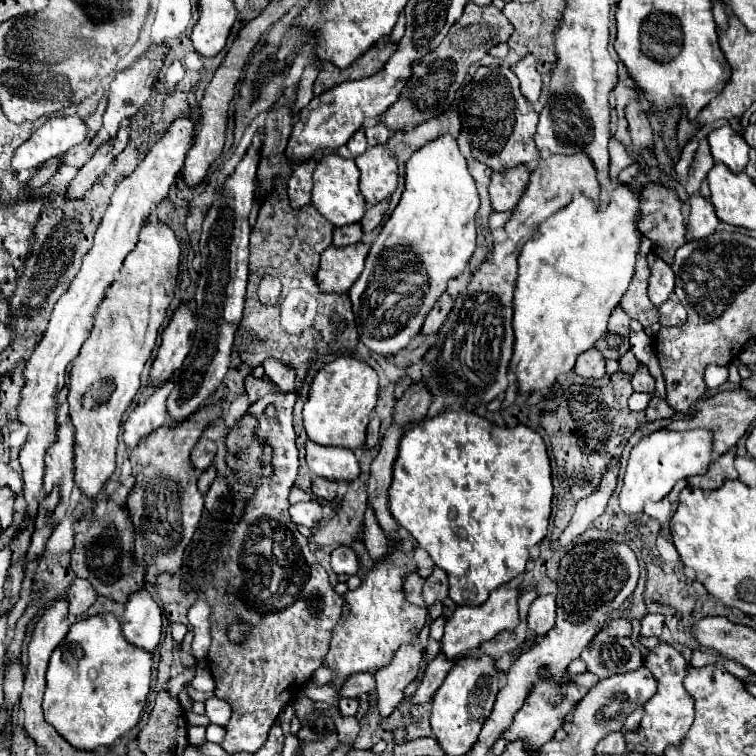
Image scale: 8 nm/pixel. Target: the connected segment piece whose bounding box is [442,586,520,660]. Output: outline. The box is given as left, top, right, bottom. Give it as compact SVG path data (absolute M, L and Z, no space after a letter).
M504 586L496 588L490 592L488 600L480 606L458 606L454 610L452 620L446 622L444 628L444 638L442 638L442 648L444 648L444 656L448 660L458 660L462 656L468 656L472 650L476 650L484 640L494 638L496 634L500 634L502 630L514 630L520 622L520 614L518 614L518 590L508 590Z

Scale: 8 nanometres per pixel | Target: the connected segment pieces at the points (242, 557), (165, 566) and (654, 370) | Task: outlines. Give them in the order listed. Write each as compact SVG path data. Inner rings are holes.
M276 392L260 398L248 410L260 420L260 426L256 430L258 436L262 436L274 448L272 462L276 472L272 478L262 478L254 496L246 500L244 514L236 522L236 528L230 540L226 542L226 546L222 546L214 582L206 590L206 602L212 610L210 614L212 644L210 644L206 662L214 676L214 686L216 686L214 696L226 700L232 706L232 718L230 718L230 724L226 726L226 736L222 742L222 748L228 754L236 754L242 750L254 754L266 742L268 732L274 726L280 710L290 702L290 698L304 684L304 680L310 680L314 672L320 668L322 656L326 654L326 646L330 640L330 630L338 622L344 606L344 598L334 592L334 588L328 582L326 570L310 552L308 540L298 532L296 524L288 516L288 506L290 506L288 494L298 474L298 448L294 444L296 434L292 430L294 402L296 402L296 392L286 392L286 394ZM236 620L254 624L254 630L246 636L244 644L232 644L226 636L228 624Z
M220 402L200 408L188 420L170 428L164 424L150 436L146 436L134 452L130 452L132 476L136 478L136 486L128 496L128 514L134 526L134 560L136 564L144 564L150 568L152 562L156 564L156 576L162 572L174 574L182 566L182 554L186 544L192 540L202 510L204 498L196 488L196 480L200 476L198 470L190 464L190 452L196 446L198 438L206 430L210 422L220 416Z
M632 320L630 324L630 350L634 352L636 360L646 364L652 378L656 380L656 390L654 394L658 398L666 396L666 388L664 388L664 380L662 380L662 372L660 372L660 364L656 360L656 352L654 352L654 340L650 336L646 336L642 324L638 324L636 320Z

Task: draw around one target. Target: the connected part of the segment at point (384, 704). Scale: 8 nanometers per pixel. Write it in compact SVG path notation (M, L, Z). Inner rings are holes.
M416 638L410 646L398 648L392 662L378 670L376 676L376 696L378 696L378 710L380 718L388 718L392 710L404 698L404 688L414 680L418 674L418 664L422 658L420 640Z

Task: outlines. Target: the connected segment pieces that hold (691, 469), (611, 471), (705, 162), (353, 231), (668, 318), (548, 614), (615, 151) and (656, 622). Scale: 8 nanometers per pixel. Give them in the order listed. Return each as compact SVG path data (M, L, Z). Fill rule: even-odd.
M698 428L684 432L672 432L672 430L652 432L650 436L644 436L630 452L628 466L624 472L624 484L620 490L620 508L628 516L642 514L646 502L662 500L678 480L704 474L712 462L714 452L712 452L710 430Z
M612 460L610 468L606 470L606 474L602 476L600 486L596 488L596 492L590 498L582 498L576 504L576 512L568 524L568 528L562 532L560 540L554 542L554 546L564 546L564 548L572 548L576 538L586 532L586 528L604 512L610 494L616 488L616 476L618 476L618 460Z
M700 138L698 150L694 152L694 162L690 166L690 176L688 176L688 184L686 184L686 192L692 196L696 192L700 192L700 184L706 178L708 170L714 166L714 158L710 156L710 148L706 144L706 138Z
M358 222L334 230L334 244L336 246L350 246L350 244L360 242L360 240L364 240L364 232L362 232L362 226Z
M672 294L668 302L664 302L660 308L658 308L658 314L660 314L660 324L662 326L678 326L686 320L686 310L684 306L680 304L678 296Z
M552 594L538 596L528 610L528 628L536 636L544 636L554 626L554 618L556 618L556 598Z
M612 136L610 140L610 176L616 178L626 166L634 164L634 158L626 152L626 148Z
M646 614L642 618L642 636L660 636L664 626L664 616L662 614Z

